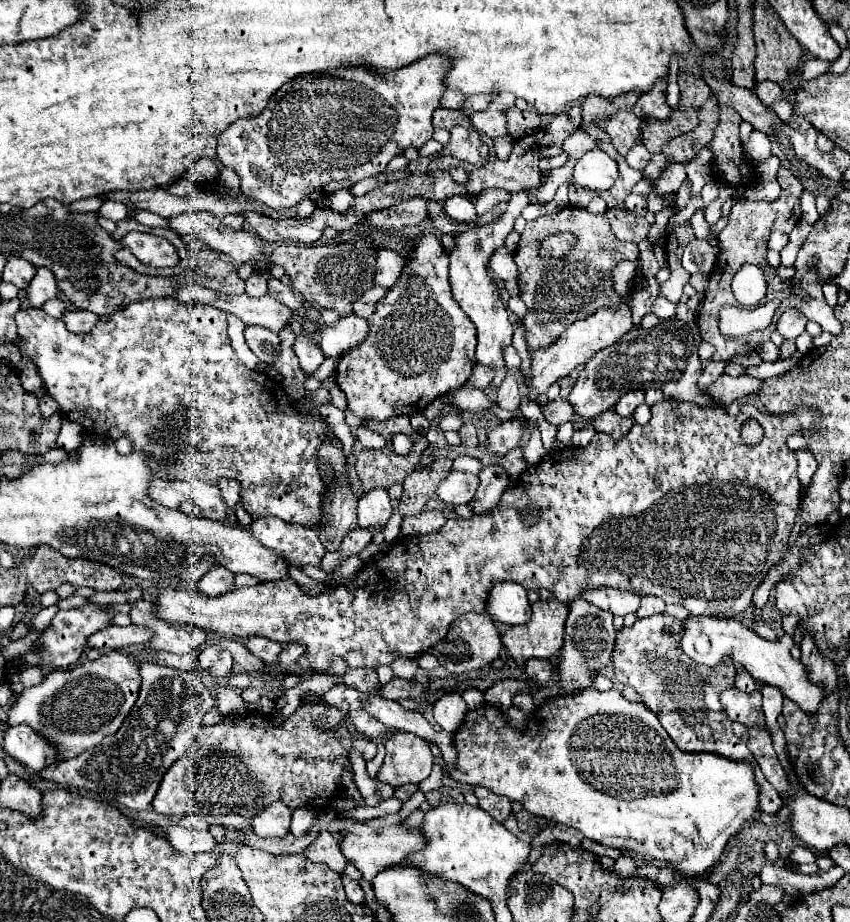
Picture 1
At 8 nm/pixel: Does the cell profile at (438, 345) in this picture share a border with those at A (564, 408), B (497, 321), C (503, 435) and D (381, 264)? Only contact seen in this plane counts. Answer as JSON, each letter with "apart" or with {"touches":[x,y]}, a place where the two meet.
{"A":"apart","B":{"touches":[461,308]},"C":"apart","D":{"touches":[398,273]}}

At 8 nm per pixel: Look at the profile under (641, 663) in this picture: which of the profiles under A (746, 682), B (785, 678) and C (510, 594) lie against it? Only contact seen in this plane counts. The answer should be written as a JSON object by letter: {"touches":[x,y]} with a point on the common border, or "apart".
{"A":{"touches":[735,677]},"B":{"touches":[696,661]},"C":"apart"}

